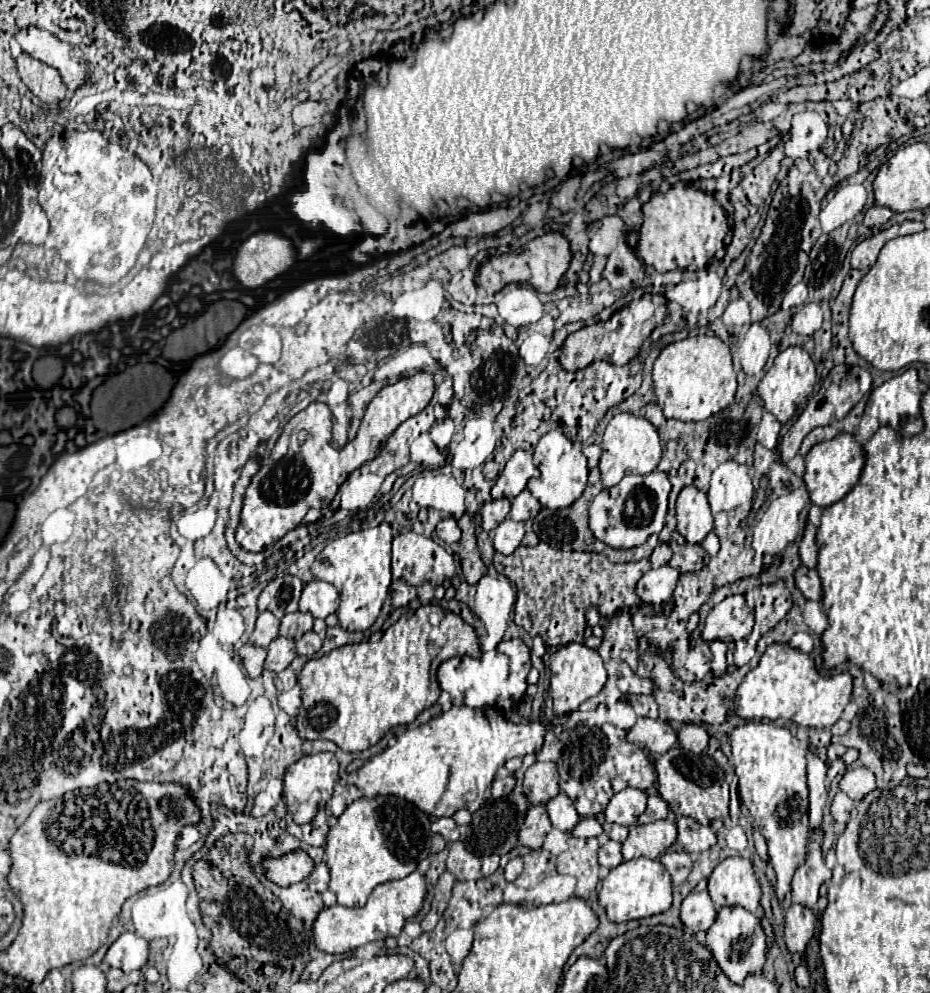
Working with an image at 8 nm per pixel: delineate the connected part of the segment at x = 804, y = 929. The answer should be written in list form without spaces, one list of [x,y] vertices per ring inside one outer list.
[[[793,904],[783,918],[785,944],[789,952],[803,952],[815,932],[815,916],[809,908]]]

